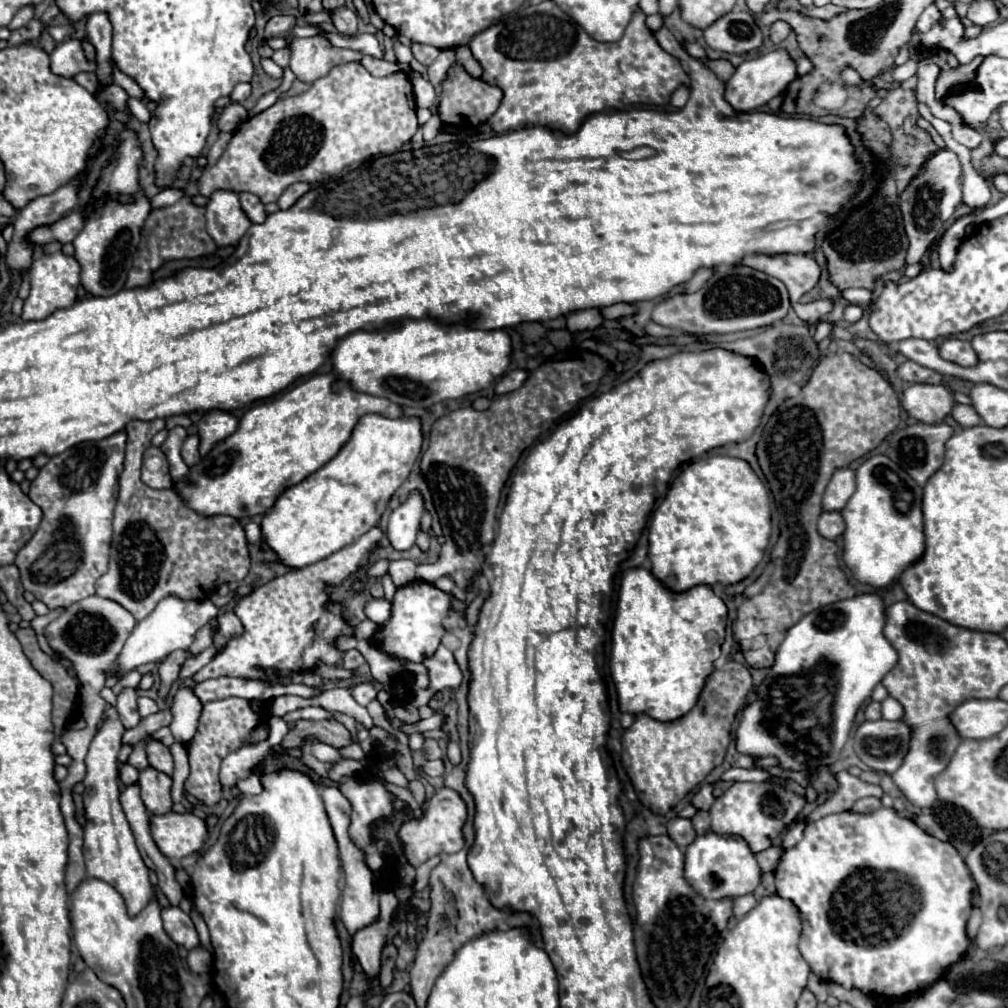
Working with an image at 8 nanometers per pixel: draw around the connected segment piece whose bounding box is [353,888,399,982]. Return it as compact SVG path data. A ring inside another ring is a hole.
M381 888L379 904L381 904L379 918L373 924L357 930L353 936L353 954L363 966L363 972L369 982L373 982L377 974L381 972L381 958L383 958L383 948L387 946L387 936L391 930L391 916L399 900L395 898L391 890Z

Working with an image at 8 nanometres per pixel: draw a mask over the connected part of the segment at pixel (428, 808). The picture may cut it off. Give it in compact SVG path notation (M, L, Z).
M441 788L437 790L431 800L425 800L421 806L421 816L419 818L411 818L407 822L401 824L399 828L399 840L401 840L401 848L403 848L403 856L407 858L407 862L417 868L421 866L425 860L429 860L435 854L451 854L463 848L463 834L461 834L461 826L467 818L467 806L465 802L459 798L459 794L451 788Z

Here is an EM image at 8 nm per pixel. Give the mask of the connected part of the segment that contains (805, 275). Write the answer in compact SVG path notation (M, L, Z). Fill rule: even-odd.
M749 254L741 260L741 266L749 266L779 278L787 286L791 302L799 302L799 298L817 284L821 274L817 262L807 254Z

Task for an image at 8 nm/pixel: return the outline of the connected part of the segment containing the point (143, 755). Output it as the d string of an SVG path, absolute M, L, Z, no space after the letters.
M147 736L145 740L141 740L141 742L137 742L133 746L133 752L131 752L131 756L129 756L127 762L131 766L135 766L137 770L145 770L149 766L149 762L147 762L147 744L149 742L151 742L151 736Z

